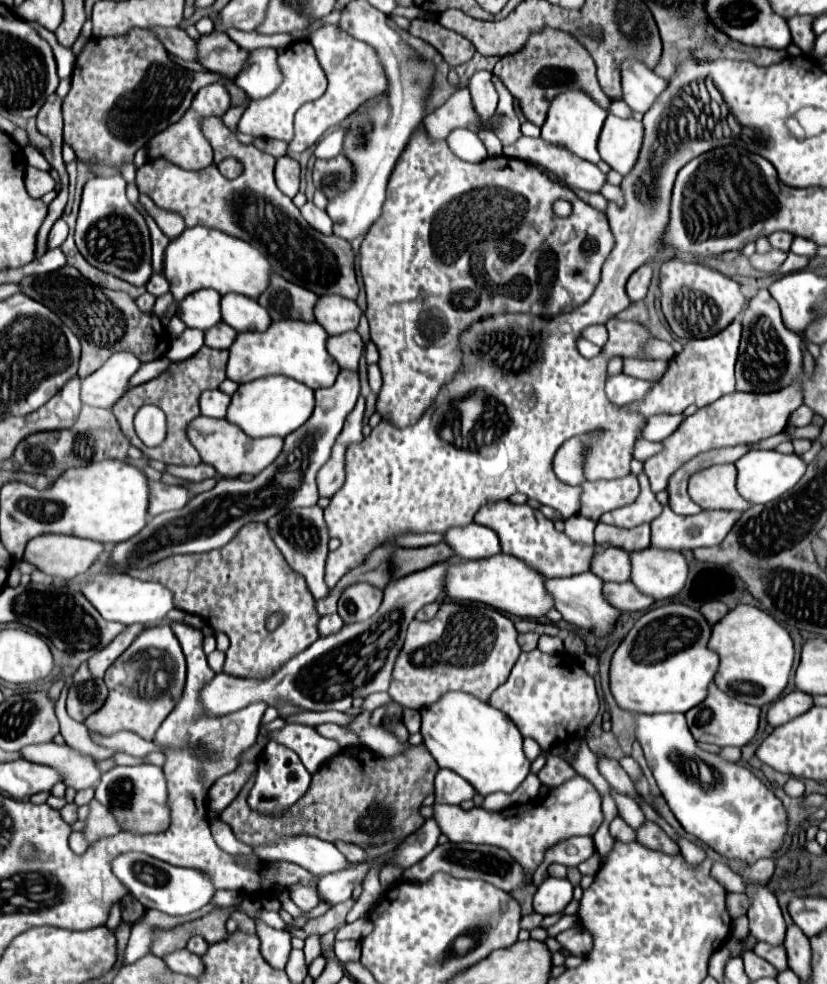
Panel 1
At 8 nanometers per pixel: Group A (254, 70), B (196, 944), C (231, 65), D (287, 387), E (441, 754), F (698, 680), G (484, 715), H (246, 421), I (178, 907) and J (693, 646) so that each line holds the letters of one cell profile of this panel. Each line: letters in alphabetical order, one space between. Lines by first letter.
A
B
C
D H
E G
F J
I

